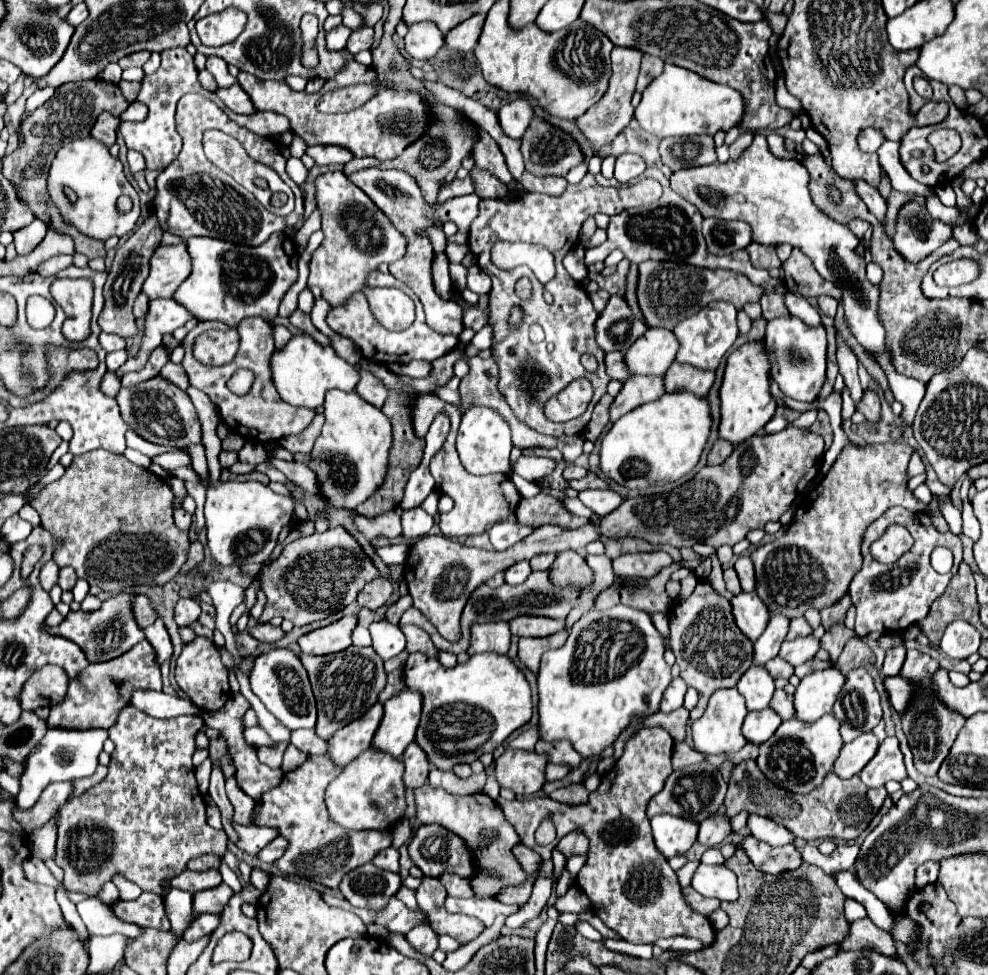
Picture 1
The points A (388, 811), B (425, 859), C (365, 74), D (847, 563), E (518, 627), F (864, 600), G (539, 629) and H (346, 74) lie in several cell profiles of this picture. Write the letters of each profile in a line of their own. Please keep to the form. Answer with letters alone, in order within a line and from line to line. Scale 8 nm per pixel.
A
B
C H
D
E G
F

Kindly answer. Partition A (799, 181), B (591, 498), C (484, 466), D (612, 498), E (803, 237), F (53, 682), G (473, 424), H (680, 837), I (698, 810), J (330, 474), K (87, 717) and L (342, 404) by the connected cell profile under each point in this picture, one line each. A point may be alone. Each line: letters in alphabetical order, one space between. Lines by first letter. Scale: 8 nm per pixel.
A E
B D
C G
F
H
I
J L
K

